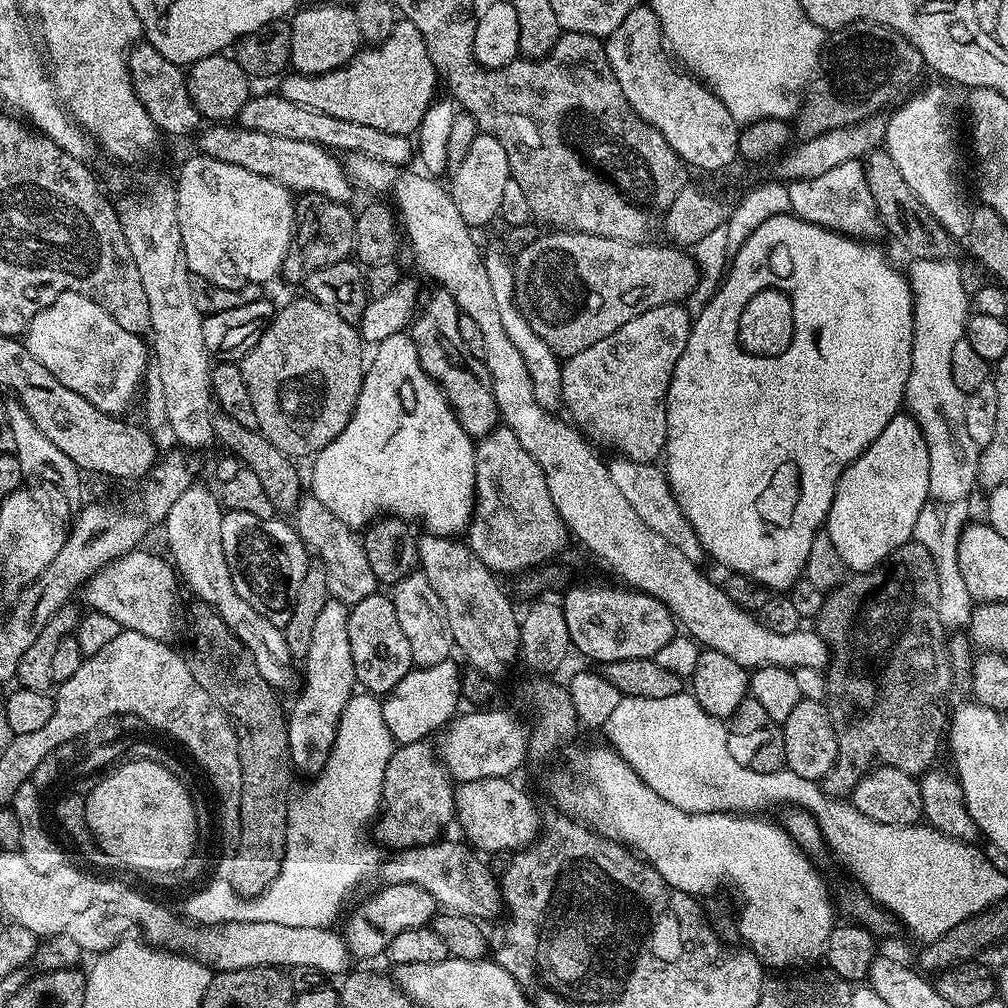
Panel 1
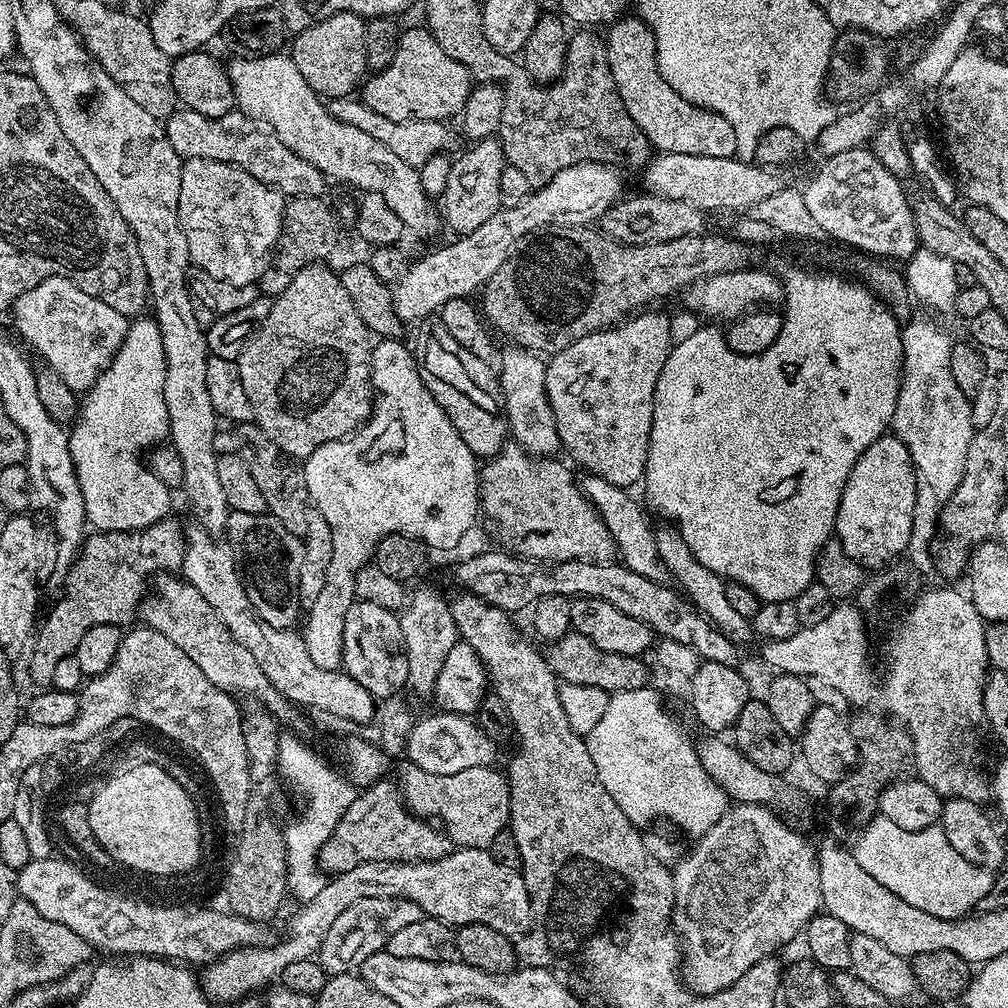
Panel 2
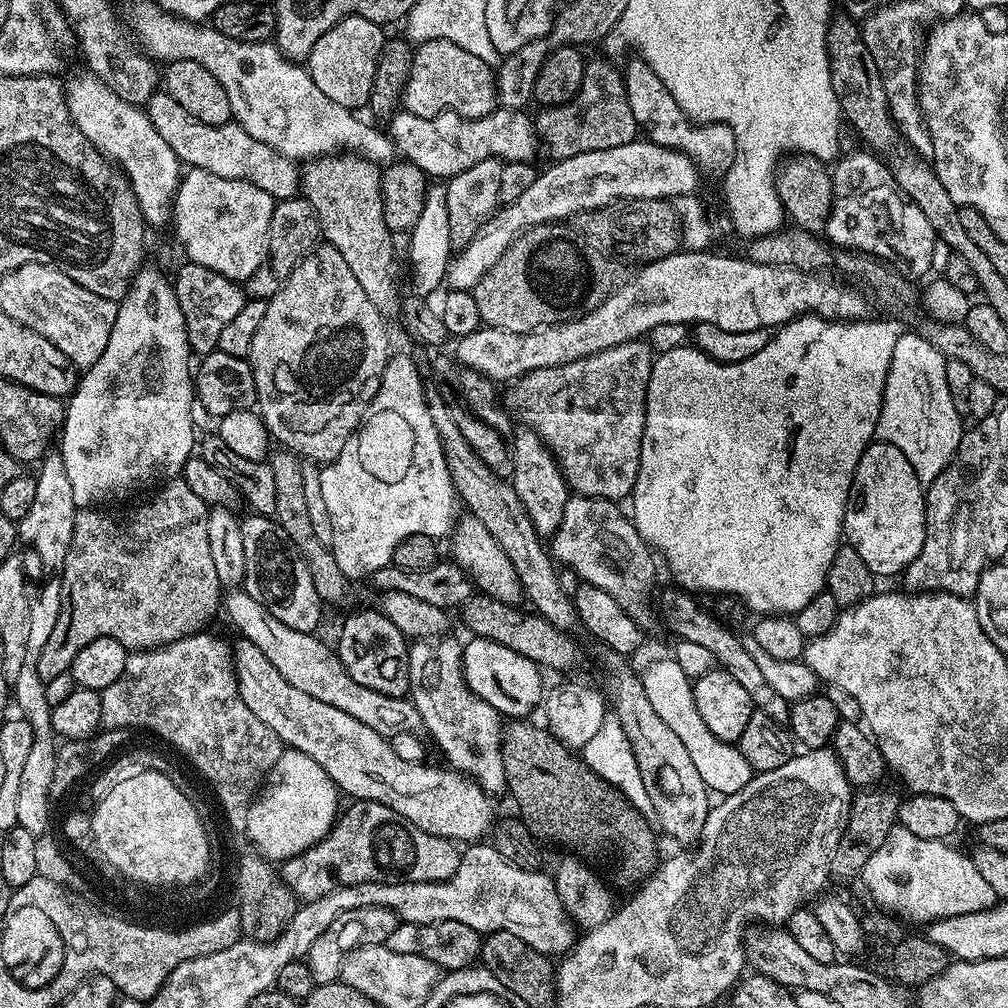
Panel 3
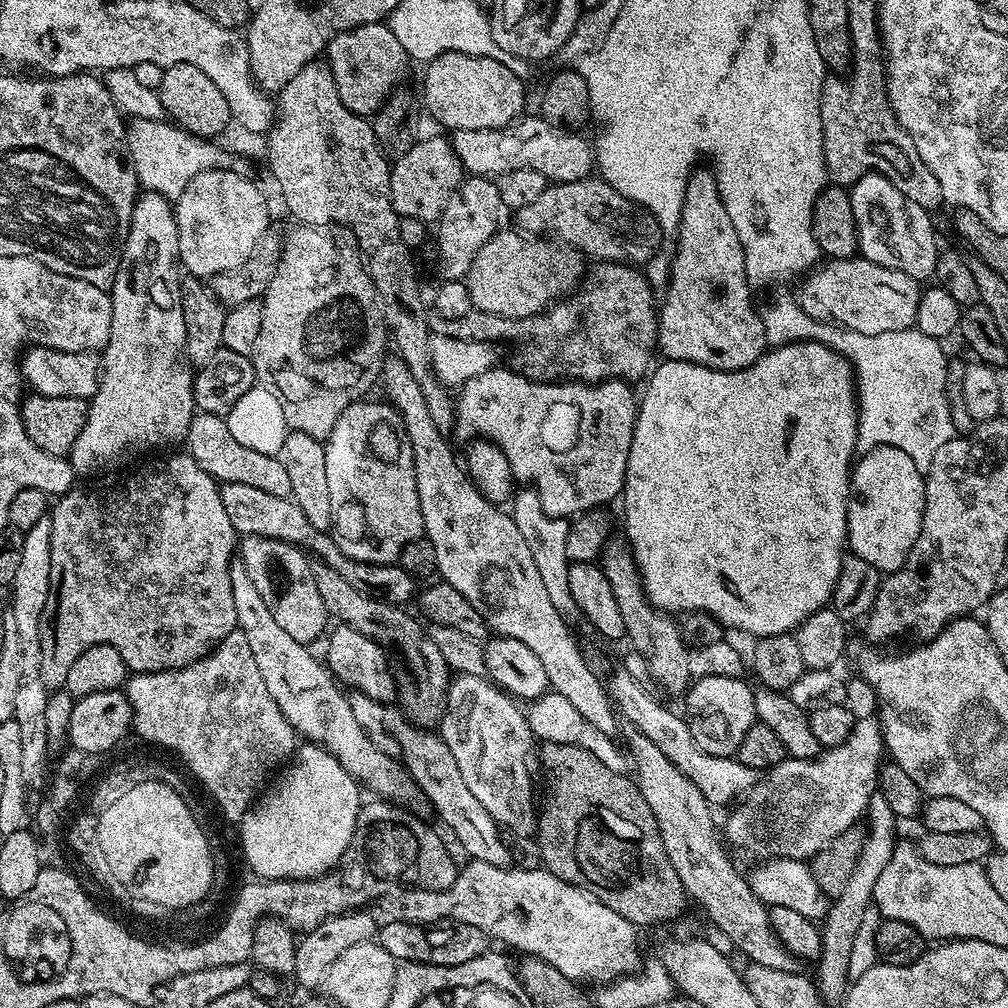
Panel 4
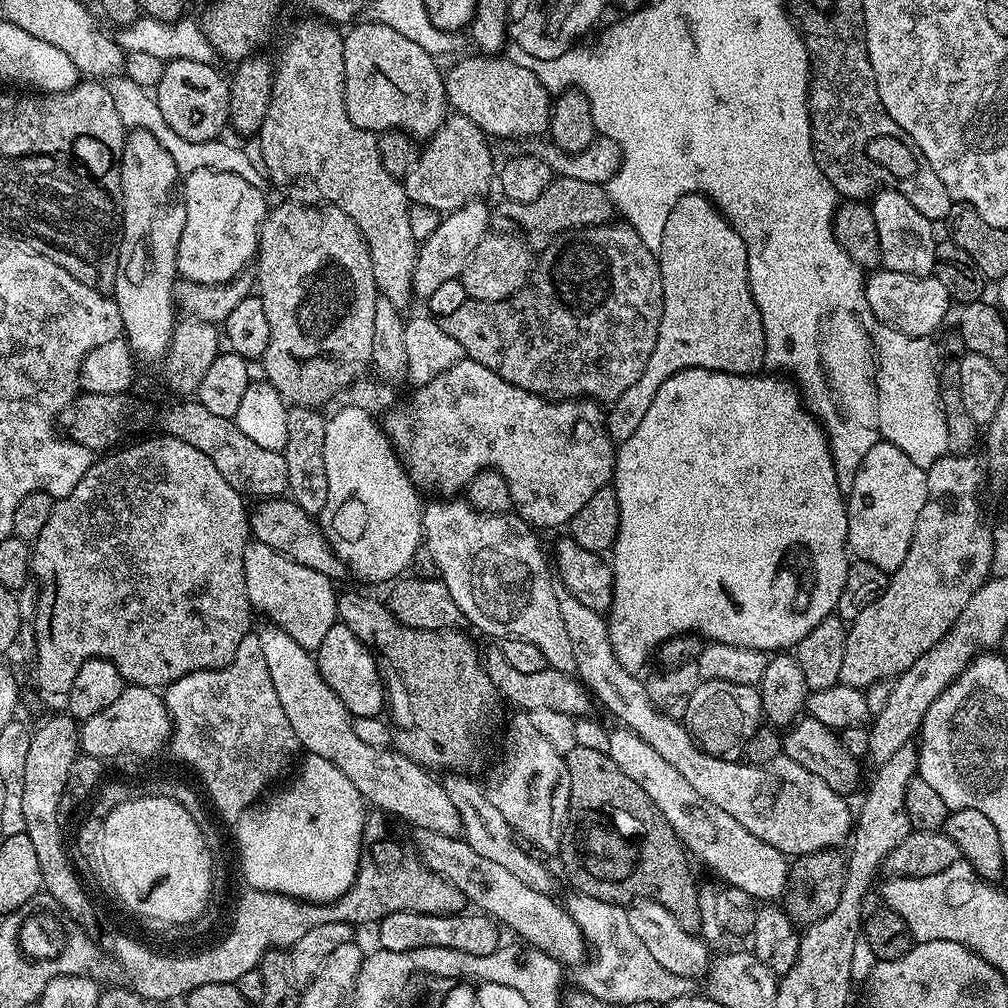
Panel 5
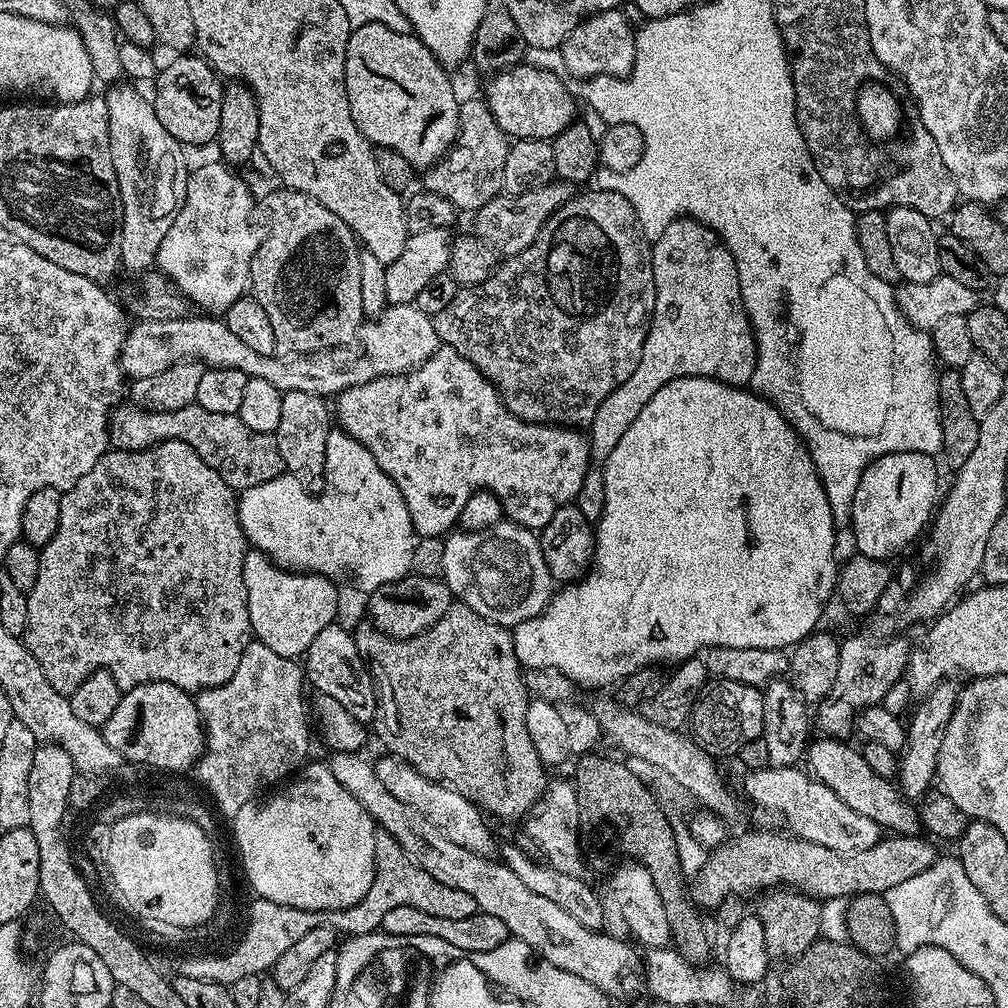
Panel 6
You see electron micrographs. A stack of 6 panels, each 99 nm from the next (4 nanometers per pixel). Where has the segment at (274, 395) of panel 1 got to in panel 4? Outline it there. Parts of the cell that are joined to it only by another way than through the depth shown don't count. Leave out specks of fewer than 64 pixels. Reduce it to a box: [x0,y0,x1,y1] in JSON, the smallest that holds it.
[251,226,390,441]

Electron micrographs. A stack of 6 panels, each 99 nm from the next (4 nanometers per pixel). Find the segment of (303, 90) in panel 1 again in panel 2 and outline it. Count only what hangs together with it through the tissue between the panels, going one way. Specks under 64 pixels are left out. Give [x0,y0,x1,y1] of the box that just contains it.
[362,27,466,122]

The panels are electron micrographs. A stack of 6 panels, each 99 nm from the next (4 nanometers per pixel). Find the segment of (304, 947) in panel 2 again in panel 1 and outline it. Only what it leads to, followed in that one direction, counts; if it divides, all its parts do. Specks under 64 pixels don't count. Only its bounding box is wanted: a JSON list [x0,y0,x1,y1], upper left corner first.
[382,838,503,920]

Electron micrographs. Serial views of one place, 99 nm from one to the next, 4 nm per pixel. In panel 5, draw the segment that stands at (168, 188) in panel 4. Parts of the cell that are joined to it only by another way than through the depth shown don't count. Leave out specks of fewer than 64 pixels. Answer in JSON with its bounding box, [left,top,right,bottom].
[106,75,270,189]

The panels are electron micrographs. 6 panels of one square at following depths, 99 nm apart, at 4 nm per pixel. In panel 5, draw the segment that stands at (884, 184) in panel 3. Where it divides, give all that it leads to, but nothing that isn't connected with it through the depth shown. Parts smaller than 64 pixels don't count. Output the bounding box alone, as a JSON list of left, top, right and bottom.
[870,188,938,276]

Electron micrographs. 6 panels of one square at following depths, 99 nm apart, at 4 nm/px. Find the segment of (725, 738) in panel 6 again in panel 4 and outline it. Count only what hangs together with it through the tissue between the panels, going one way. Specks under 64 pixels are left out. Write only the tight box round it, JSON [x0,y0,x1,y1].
[682,678,757,757]

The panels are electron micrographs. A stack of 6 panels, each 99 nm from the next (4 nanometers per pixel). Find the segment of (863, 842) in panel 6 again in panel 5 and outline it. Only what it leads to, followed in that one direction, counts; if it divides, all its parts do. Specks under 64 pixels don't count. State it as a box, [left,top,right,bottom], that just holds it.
[553,580,854,858]

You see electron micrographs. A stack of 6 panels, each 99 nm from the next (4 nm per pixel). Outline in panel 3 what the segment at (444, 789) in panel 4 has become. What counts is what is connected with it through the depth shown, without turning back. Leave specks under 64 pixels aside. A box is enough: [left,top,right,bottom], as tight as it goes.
[222,590,421,738]

